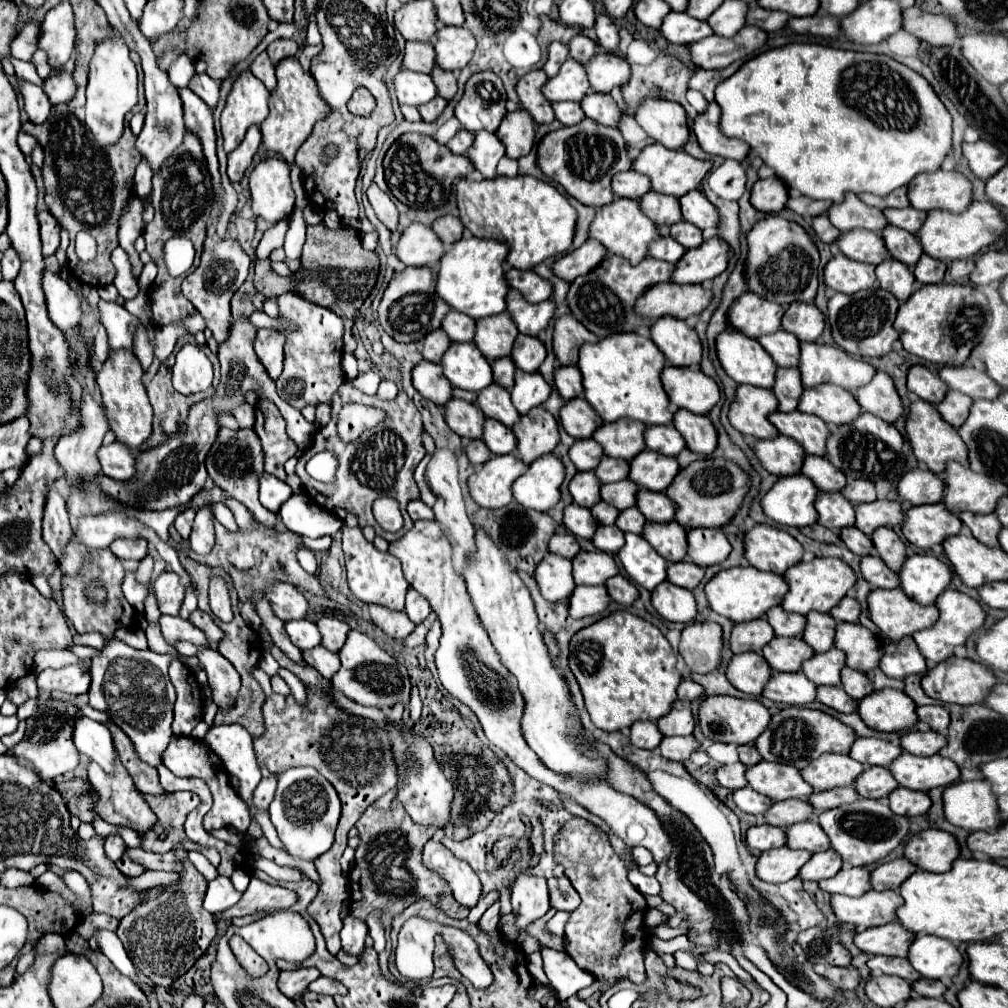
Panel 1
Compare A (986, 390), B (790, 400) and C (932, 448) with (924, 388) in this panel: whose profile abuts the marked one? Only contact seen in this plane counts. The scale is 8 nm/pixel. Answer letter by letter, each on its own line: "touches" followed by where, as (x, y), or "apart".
A: touches (942, 380)
B: apart
C: touches (924, 399)

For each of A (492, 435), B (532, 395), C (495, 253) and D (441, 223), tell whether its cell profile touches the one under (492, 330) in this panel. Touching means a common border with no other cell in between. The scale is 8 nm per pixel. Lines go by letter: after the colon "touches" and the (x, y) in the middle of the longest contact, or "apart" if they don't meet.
A: apart
B: apart
C: touches (490, 315)
D: apart

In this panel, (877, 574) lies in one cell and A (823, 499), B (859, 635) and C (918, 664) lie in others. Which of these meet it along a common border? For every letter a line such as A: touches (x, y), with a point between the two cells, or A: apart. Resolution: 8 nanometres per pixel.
A: apart
B: apart
C: apart

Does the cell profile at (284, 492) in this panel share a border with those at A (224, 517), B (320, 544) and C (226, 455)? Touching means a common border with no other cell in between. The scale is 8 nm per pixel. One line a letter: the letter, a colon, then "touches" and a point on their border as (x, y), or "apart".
A: apart
B: apart
C: touches (260, 500)

